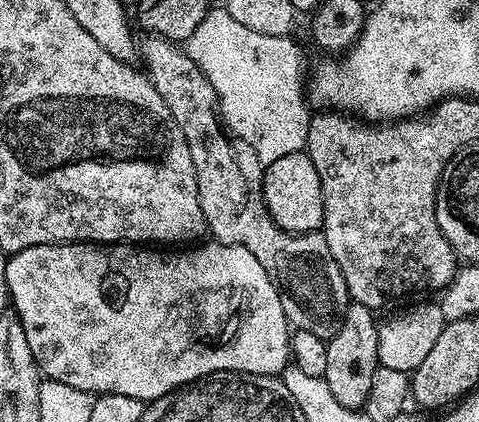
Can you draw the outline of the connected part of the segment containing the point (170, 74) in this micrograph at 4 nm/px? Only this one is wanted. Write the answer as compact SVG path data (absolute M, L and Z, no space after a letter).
M146 35L143 38L143 41L142 38L140 41L140 61L142 57L143 63L146 64L144 66L146 76L150 78L156 91L160 91L160 99L164 99L176 127L180 127L188 143L192 167L196 167L200 211L204 211L209 236L220 244L247 248L248 251L252 251L252 255L256 255L256 259L260 259L261 266L279 292L280 307L284 307L286 320L294 329L312 331L312 335L320 335L324 339L334 337L347 306L351 304L351 299L344 283L344 275L336 259L332 259L328 251L326 236L320 231L289 233L274 222L266 209L262 194L263 163L256 155L256 151L248 147L248 143L238 140L228 132L218 110L218 96L212 83L208 83L204 73L196 67L196 63L192 63L185 48L179 47L167 37Z

